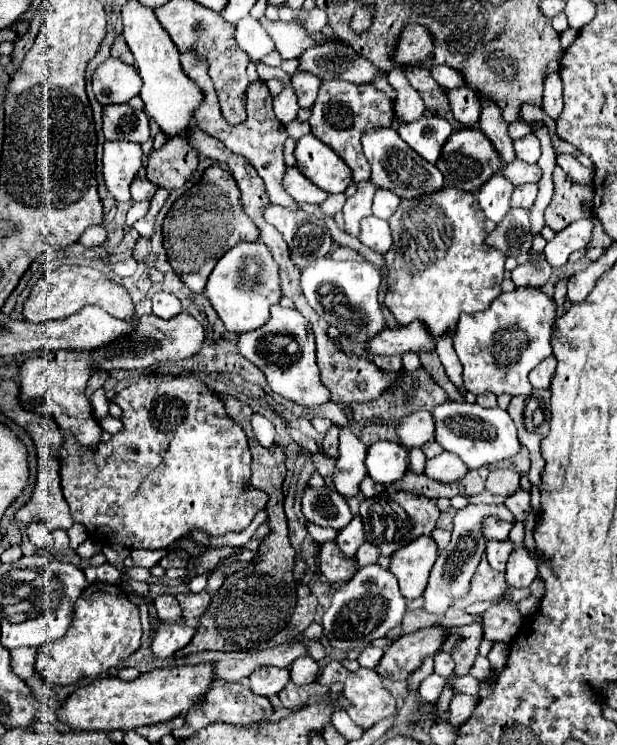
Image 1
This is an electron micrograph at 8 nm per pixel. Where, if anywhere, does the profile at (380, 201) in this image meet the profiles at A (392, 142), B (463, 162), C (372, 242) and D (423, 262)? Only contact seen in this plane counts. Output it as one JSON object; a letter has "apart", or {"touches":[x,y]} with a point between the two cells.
{"A":{"touches":[390,190]},"B":"apart","C":{"touches":[379,218]},"D":{"touches":[395,210]}}

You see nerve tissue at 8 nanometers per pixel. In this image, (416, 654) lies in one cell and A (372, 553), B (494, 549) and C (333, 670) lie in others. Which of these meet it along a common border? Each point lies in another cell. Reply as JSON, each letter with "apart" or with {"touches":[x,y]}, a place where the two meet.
{"A":"apart","B":"apart","C":{"touches":[379,674]}}

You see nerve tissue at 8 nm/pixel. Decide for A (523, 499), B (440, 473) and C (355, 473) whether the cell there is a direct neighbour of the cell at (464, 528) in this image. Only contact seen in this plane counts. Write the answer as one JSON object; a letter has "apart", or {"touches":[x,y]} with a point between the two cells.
{"A":{"touches":[509,511]},"B":"apart","C":"apart"}

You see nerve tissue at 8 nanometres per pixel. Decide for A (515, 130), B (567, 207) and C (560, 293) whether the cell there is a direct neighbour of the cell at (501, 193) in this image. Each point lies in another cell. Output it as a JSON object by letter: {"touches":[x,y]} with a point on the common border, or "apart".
{"A":"apart","B":"apart","C":"apart"}

